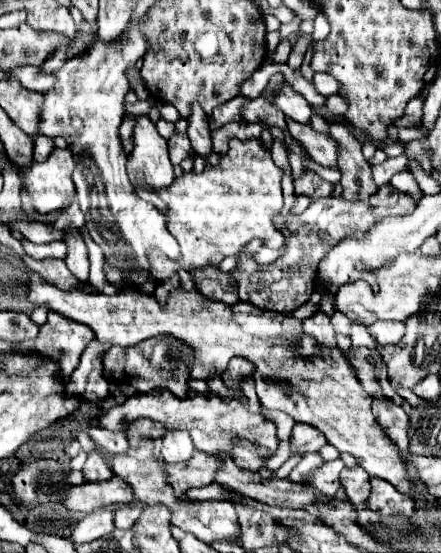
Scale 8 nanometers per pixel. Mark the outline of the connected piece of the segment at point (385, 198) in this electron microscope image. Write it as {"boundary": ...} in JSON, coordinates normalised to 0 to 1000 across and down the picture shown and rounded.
{"boundary":[[[868,335],[837,360],[837,371],[846,371],[850,378],[914,378],[914,385],[932,385],[937,371],[932,371],[932,363],[918,363],[918,360],[923,356],[914,356],[914,349],[905,342],[896,342],[887,335]]]}

